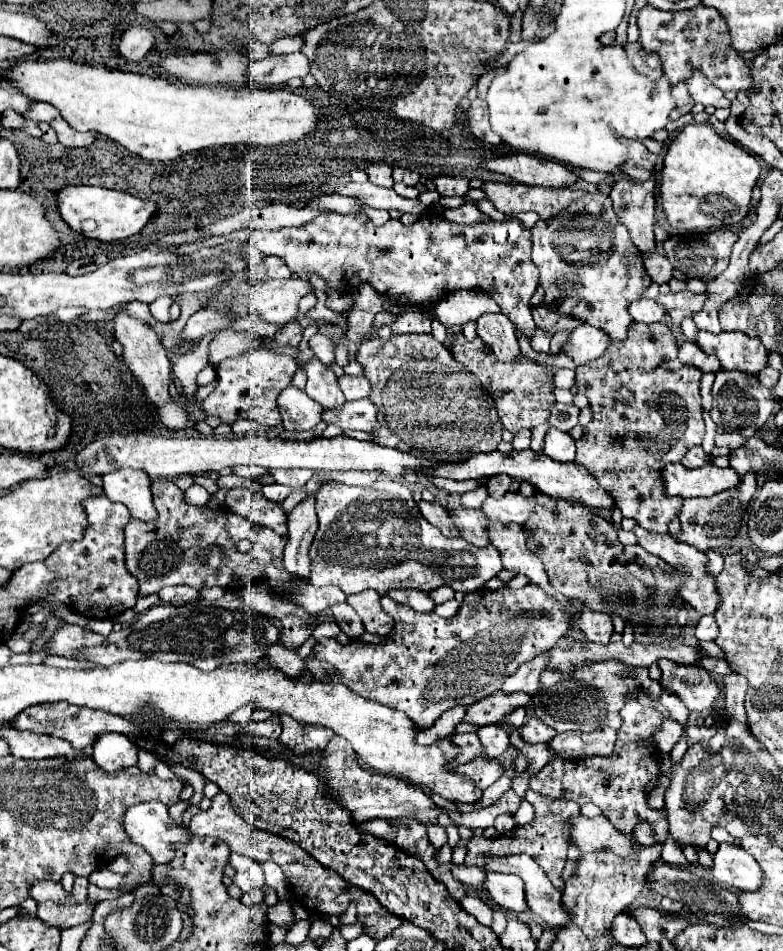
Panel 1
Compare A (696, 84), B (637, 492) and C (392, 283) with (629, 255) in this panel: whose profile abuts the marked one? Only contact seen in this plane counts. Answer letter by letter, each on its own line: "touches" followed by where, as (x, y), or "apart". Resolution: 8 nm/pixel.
A: apart
B: touches (626, 336)
C: touches (532, 258)

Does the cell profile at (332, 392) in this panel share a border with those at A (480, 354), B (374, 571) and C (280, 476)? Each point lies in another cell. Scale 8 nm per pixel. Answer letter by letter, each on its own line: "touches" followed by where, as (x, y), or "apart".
A: apart
B: apart
C: apart

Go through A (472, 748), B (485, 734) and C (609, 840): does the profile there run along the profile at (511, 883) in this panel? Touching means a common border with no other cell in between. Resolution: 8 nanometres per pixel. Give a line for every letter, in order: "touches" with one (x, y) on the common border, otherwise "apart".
A: apart
B: apart
C: apart

